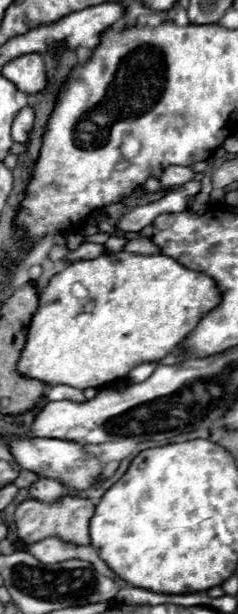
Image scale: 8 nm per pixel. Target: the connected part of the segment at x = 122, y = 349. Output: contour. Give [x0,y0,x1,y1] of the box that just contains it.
[17,252,221,390]

